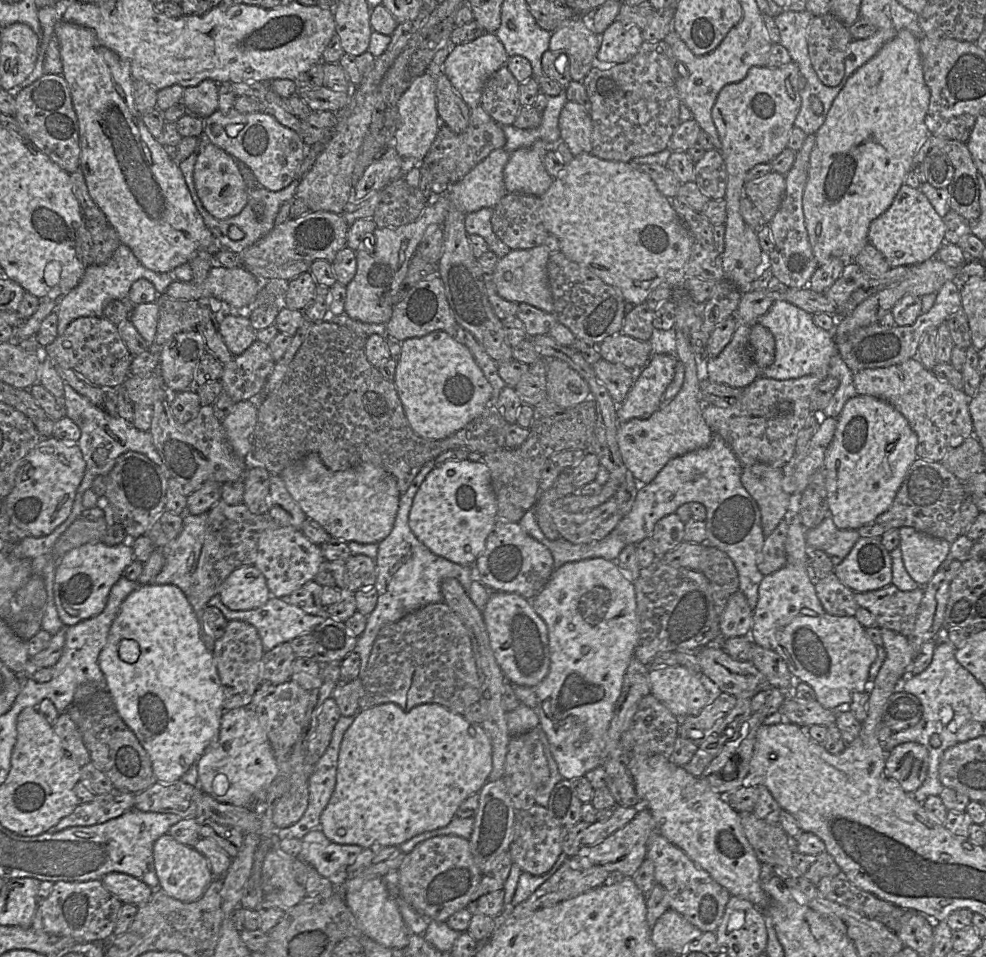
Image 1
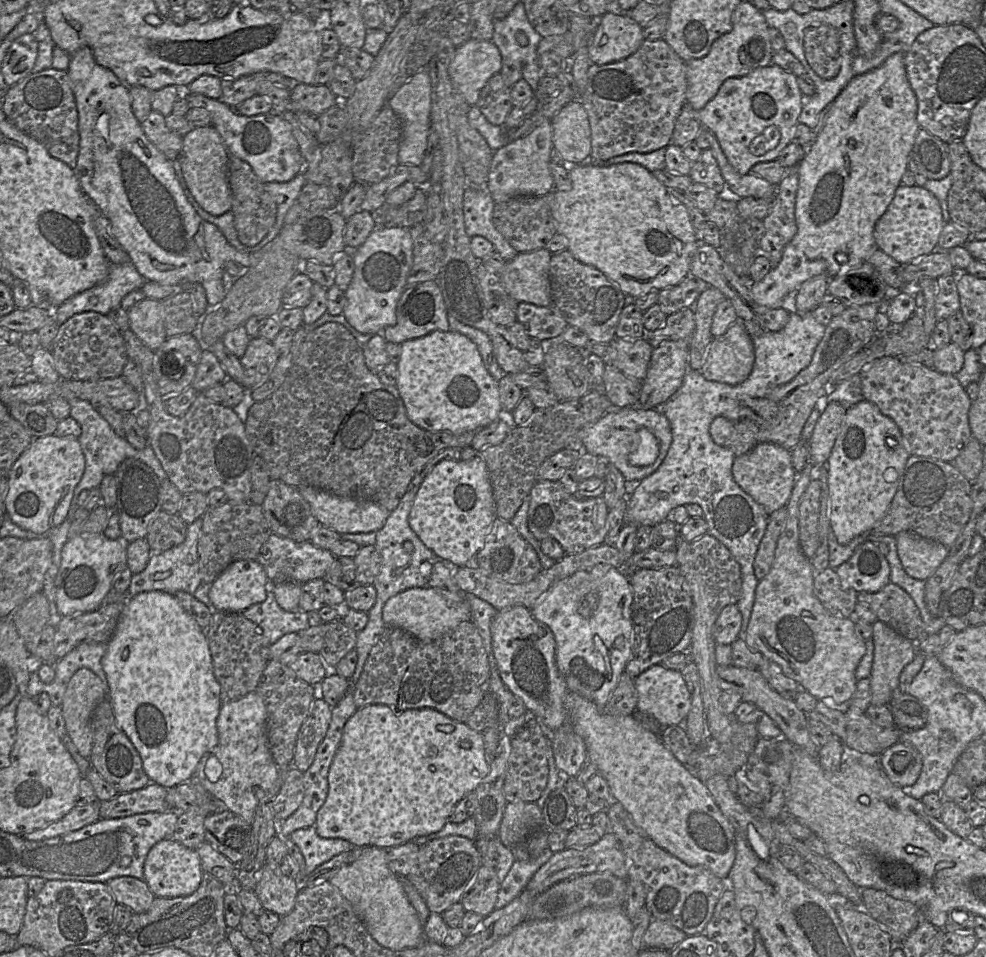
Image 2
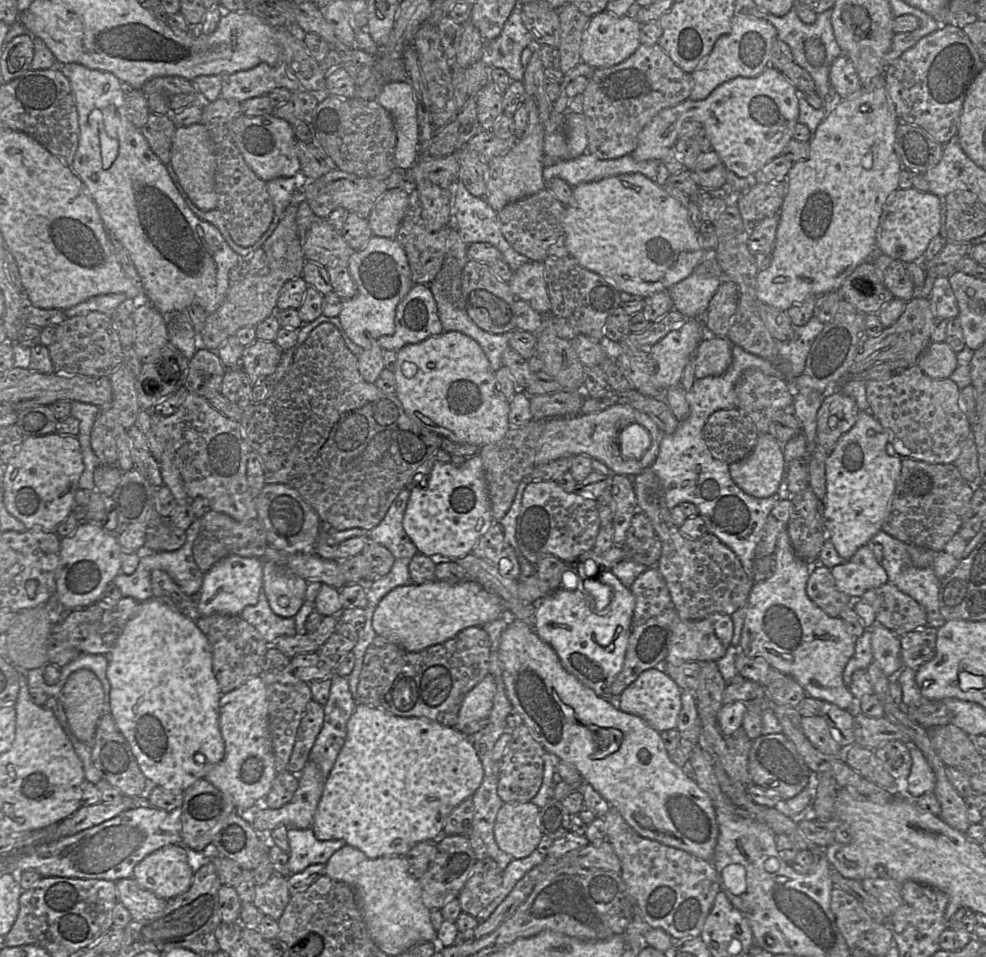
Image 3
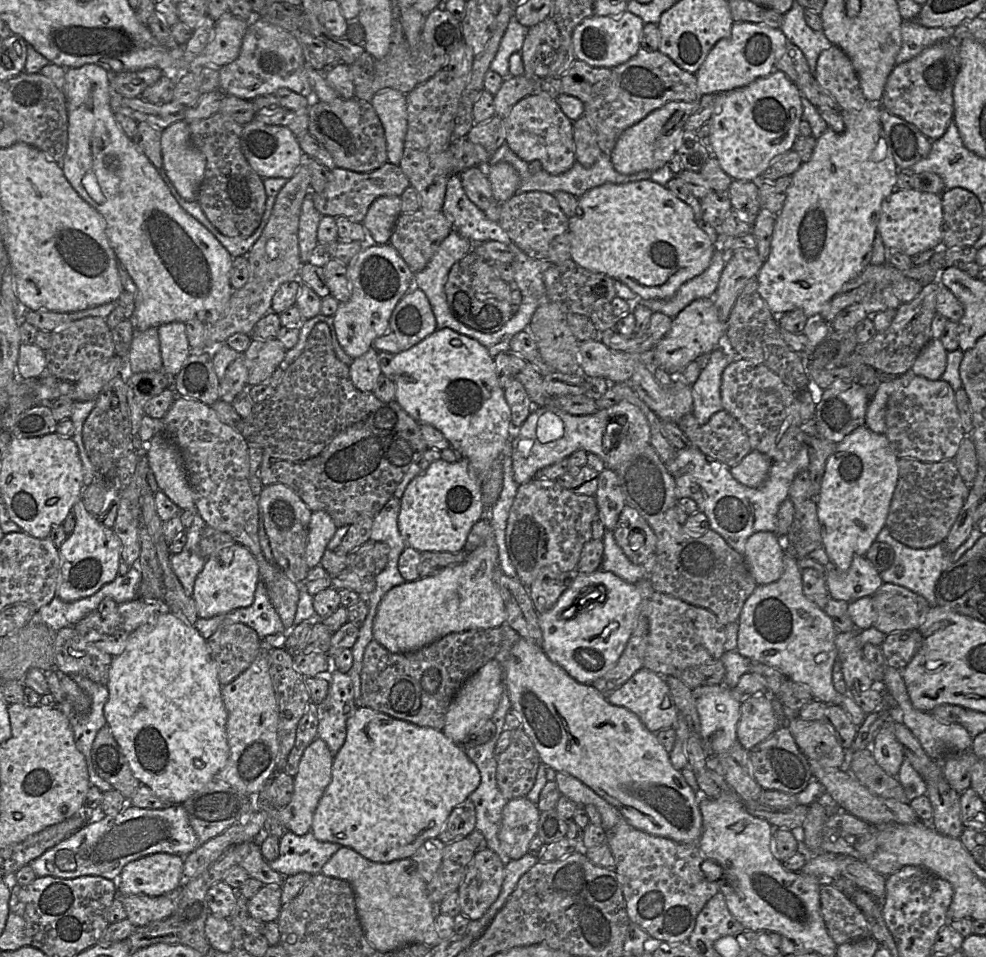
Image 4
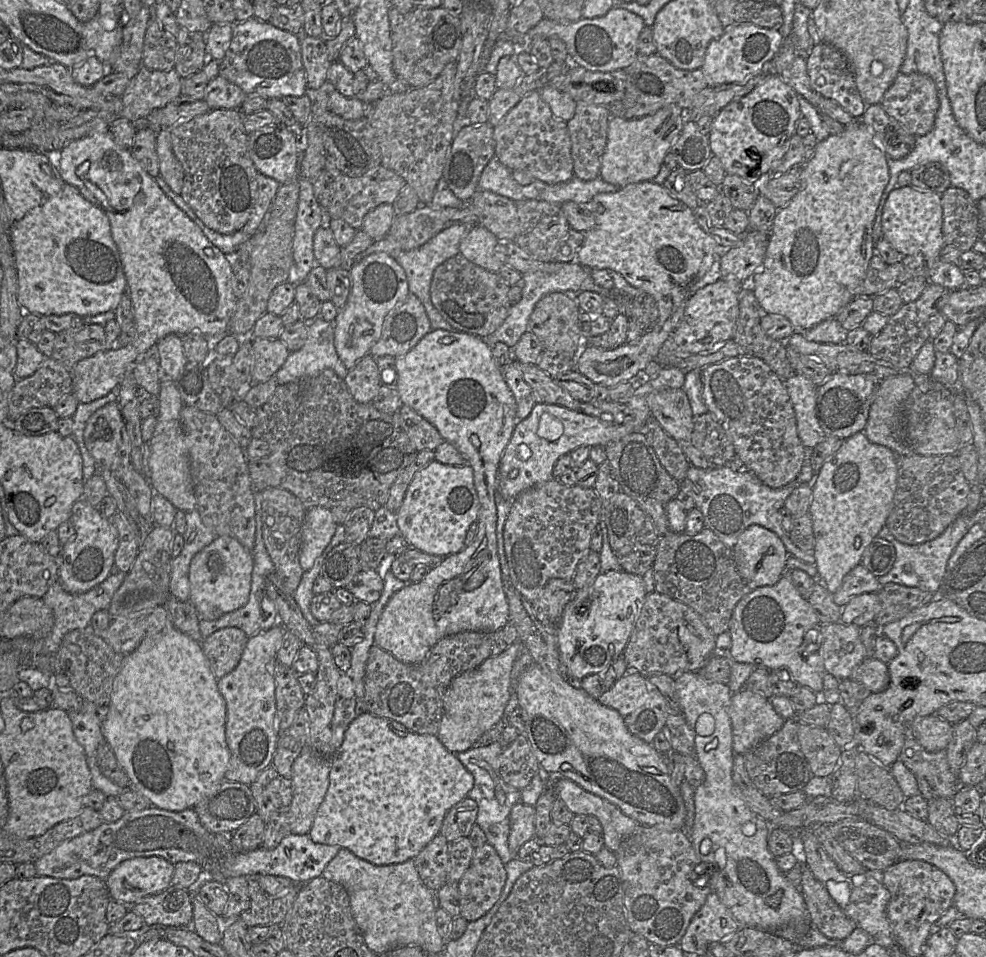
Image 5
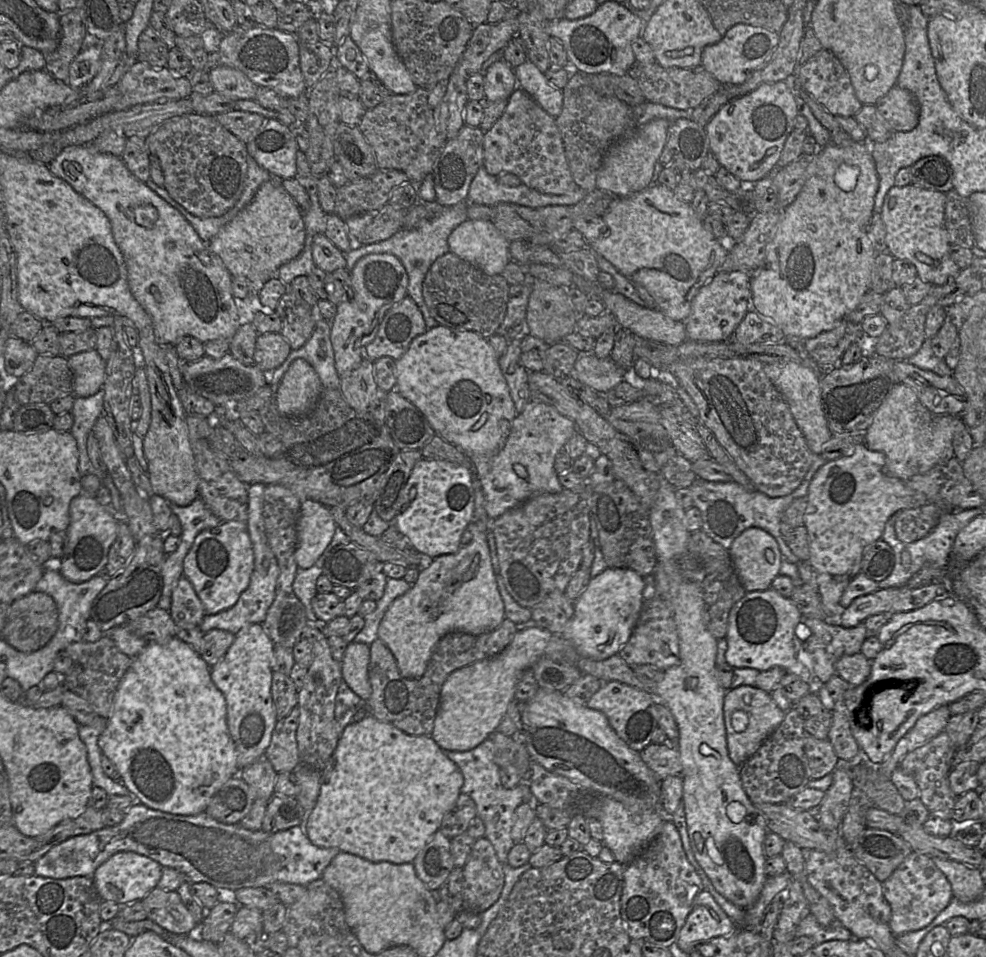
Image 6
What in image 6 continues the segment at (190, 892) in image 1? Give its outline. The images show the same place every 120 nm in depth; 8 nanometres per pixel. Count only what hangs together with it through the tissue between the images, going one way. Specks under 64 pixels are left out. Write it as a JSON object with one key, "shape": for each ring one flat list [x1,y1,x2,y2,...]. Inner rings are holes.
{"shape":[[122,851,114,854,95,871,92,880,104,901,113,901,120,906,126,906,136,901,142,901,161,878,162,866,144,855]]}

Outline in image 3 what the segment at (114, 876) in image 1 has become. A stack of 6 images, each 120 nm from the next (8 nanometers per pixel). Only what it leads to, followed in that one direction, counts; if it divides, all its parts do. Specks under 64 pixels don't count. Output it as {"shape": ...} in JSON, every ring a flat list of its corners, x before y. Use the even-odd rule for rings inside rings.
{"shape":[[123,878,115,882,118,900,136,921,156,918,167,906,167,900,158,897,140,886,132,878]]}

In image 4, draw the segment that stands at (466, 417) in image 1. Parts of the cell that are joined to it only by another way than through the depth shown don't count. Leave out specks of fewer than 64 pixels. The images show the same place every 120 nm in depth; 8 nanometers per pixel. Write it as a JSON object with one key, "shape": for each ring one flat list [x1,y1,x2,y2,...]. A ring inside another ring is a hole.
{"shape":[[450,328,436,329,433,333,428,335,426,338,415,344,411,348,405,351,394,354,391,361,391,380,396,385,395,400,397,403,419,424,429,424,438,429,450,443,460,457,467,459,469,464,476,472,476,478,479,479,480,486,482,485,484,476,489,470,492,462,502,452,503,448,508,443,509,439,512,438,512,430,514,429,511,423,511,410,504,397,504,389,500,386,498,377,496,375,496,367,494,358,492,358,488,350,480,344,477,340,471,337,457,333]]}

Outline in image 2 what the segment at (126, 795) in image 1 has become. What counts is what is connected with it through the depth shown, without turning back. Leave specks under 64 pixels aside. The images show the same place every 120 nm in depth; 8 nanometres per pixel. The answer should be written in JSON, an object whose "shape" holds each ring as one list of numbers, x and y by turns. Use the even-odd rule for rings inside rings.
{"shape":[[100,801,86,805,76,805,64,818,43,829,36,830,23,837,30,841,41,841,79,830,100,819]]}

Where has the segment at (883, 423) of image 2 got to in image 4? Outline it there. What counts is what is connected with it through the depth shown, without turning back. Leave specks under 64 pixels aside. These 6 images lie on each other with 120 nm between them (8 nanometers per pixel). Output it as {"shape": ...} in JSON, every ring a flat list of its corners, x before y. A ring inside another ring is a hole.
{"shape":[[862,425,837,444,835,451,827,459,821,489,816,498,822,547,833,567,846,571,855,556,865,556,885,526,897,480,898,458,885,434,877,434]]}

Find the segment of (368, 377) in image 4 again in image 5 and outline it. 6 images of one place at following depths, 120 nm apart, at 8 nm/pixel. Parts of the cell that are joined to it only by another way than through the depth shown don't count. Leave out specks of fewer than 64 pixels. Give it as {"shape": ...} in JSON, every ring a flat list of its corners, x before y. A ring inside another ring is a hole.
{"shape":[[368,353,347,370,344,381,353,398,359,403,371,403,378,393,380,378,376,358]]}

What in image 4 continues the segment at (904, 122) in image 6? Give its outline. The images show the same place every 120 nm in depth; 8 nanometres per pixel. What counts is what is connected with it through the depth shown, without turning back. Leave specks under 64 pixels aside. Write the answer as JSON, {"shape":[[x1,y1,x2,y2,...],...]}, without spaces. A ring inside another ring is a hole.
{"shape":[[953,37,925,48,914,58,895,65,886,81,881,106,889,113,915,125,928,139,935,141,953,121,953,88,960,69,959,43]]}

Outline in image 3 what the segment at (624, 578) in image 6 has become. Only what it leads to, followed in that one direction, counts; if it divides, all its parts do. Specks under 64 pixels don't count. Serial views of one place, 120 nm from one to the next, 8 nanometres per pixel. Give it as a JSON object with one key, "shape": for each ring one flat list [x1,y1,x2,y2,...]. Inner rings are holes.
{"shape":[[603,570,595,579,580,580,574,590,558,589,545,596,535,606,533,628,543,641,554,649,569,673,591,688,598,696,608,697,611,684,623,668,634,607,635,597,631,589,625,587,611,570],[594,582,609,586,612,592,610,603,603,610,595,609,595,603,601,604,606,600,606,596,602,589,593,588]]}

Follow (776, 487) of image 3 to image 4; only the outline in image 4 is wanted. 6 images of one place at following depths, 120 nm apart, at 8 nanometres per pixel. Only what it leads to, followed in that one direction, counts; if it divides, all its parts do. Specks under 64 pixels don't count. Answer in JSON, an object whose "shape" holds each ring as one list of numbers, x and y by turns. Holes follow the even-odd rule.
{"shape":[[752,450,739,464,730,467,730,473,739,483,757,488,767,479,772,463,767,455]]}

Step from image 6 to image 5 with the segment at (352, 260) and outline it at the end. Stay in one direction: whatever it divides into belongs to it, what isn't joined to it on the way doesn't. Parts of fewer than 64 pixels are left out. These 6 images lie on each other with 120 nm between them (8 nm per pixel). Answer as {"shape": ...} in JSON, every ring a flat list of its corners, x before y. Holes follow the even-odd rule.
{"shape":[[455,223,449,228,439,232,435,237,430,239,422,246,409,251,402,250,394,242,391,242,387,237,385,237,381,240,374,241,371,246,369,246,365,251,358,255,357,260,361,260,372,253,385,252,391,255,404,269,408,282,409,292,416,295,422,302,429,317,431,328,433,330,444,329,448,331,455,331,434,307,430,297,430,286,435,269,449,258,454,257,460,253,460,242,472,225,474,224]]}

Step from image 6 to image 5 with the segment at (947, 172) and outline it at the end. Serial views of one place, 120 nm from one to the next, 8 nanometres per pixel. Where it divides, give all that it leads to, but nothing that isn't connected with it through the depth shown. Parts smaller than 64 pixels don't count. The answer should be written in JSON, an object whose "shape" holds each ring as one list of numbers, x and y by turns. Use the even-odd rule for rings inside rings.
{"shape":[[927,162,910,171,911,186,939,195,951,186,948,169,940,162]]}

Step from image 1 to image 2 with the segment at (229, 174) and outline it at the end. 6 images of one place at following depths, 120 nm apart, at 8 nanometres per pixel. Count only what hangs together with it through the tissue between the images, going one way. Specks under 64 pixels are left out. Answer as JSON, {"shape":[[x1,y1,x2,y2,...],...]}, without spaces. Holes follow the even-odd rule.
{"shape":[[213,126,198,127,182,137,180,163,185,183,198,204,209,214,221,216,232,207,228,180,229,151]]}

